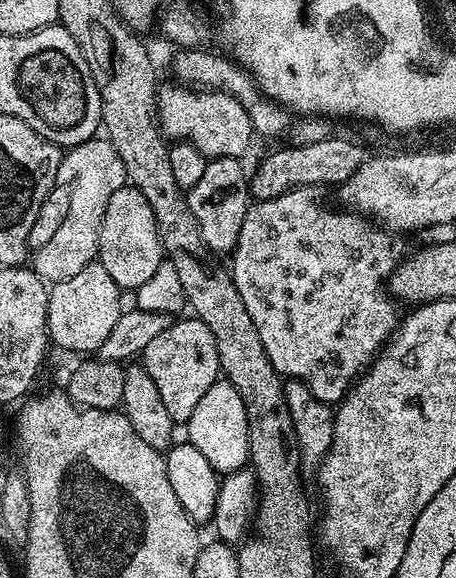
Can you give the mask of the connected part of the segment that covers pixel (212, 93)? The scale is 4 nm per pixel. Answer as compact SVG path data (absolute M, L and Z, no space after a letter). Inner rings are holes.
M182 84L160 85L157 90L157 121L164 139L191 142L209 160L244 157L253 131L249 112L233 96L220 90L188 88Z

